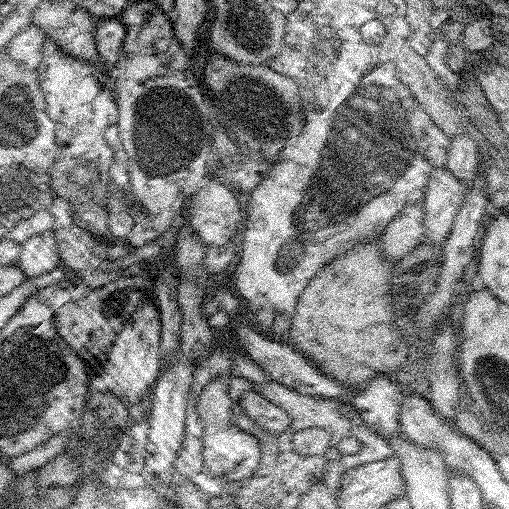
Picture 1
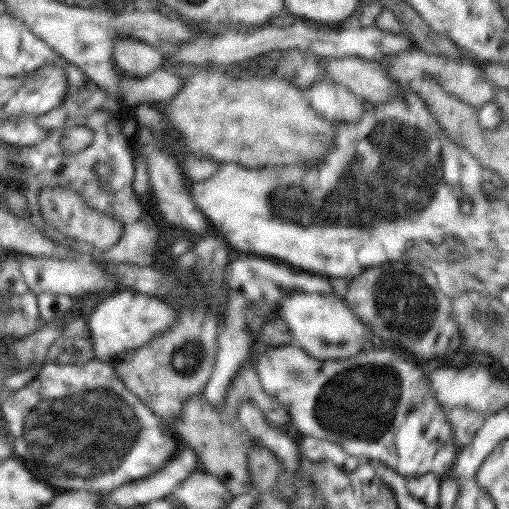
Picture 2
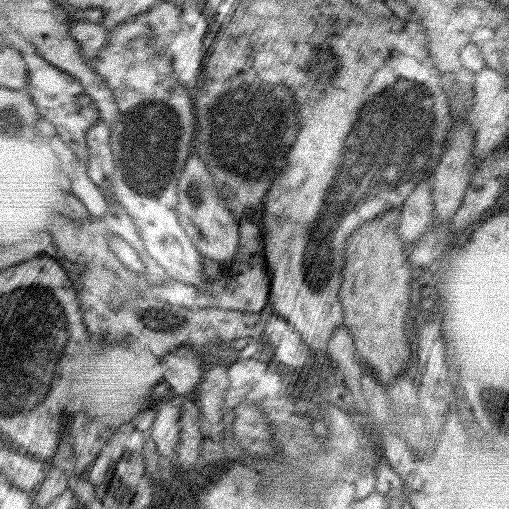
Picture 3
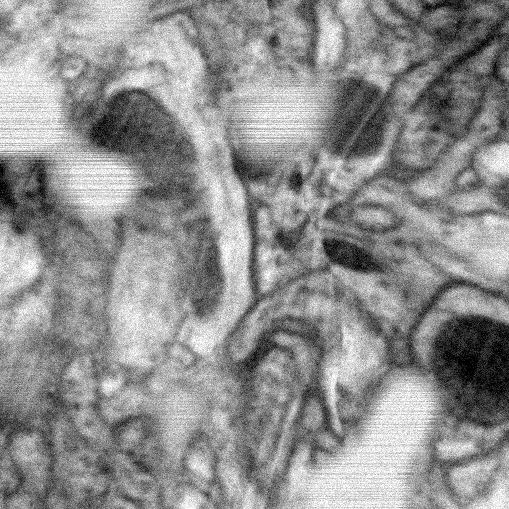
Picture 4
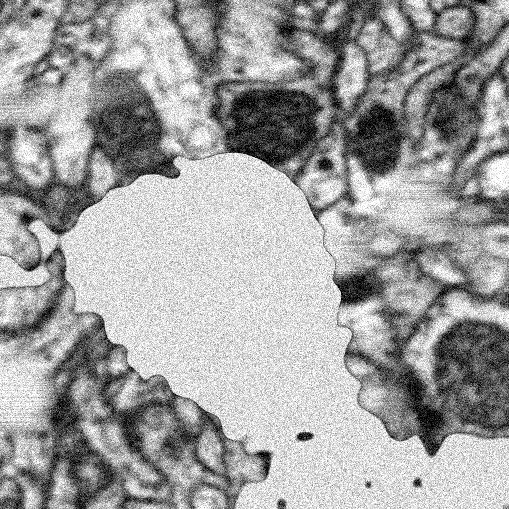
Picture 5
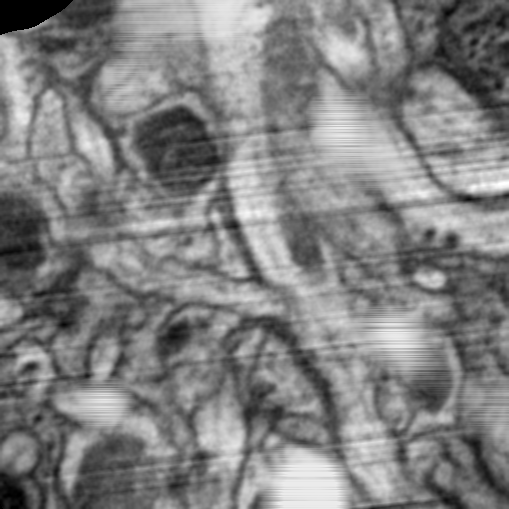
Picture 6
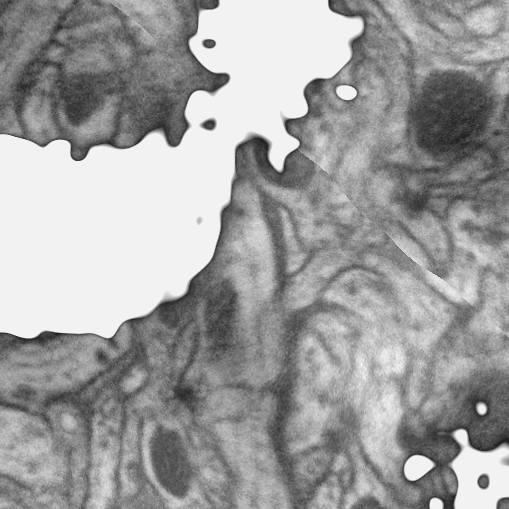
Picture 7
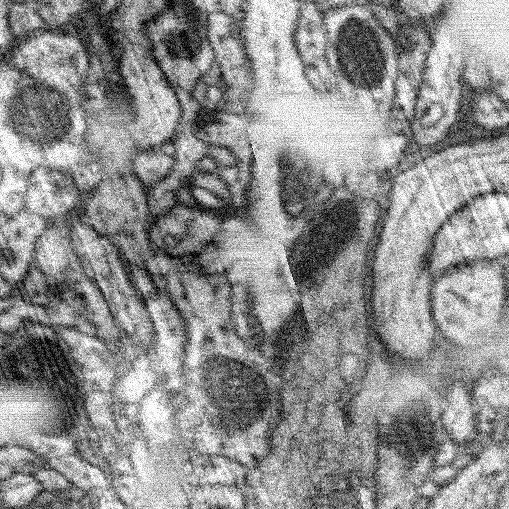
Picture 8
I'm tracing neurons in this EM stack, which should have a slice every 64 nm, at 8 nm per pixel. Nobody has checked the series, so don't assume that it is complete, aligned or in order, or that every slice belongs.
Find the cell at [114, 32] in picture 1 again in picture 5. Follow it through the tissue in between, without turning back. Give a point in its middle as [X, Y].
[456, 22]

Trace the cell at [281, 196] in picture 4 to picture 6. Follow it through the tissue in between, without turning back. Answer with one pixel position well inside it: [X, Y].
[157, 231]

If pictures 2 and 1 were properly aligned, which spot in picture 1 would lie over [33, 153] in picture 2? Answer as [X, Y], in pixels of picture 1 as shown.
[284, 481]

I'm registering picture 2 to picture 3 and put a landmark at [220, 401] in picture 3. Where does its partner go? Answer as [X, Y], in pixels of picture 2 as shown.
[107, 263]

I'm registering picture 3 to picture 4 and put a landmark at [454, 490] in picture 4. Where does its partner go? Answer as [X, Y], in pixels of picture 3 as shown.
[36, 488]

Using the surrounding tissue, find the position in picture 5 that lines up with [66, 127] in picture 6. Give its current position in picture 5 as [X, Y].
[368, 62]

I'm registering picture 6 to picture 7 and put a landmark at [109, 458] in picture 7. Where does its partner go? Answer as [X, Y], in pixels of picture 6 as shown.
[497, 335]

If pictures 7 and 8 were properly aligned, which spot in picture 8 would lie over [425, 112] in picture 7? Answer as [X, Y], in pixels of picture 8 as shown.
[68, 389]

